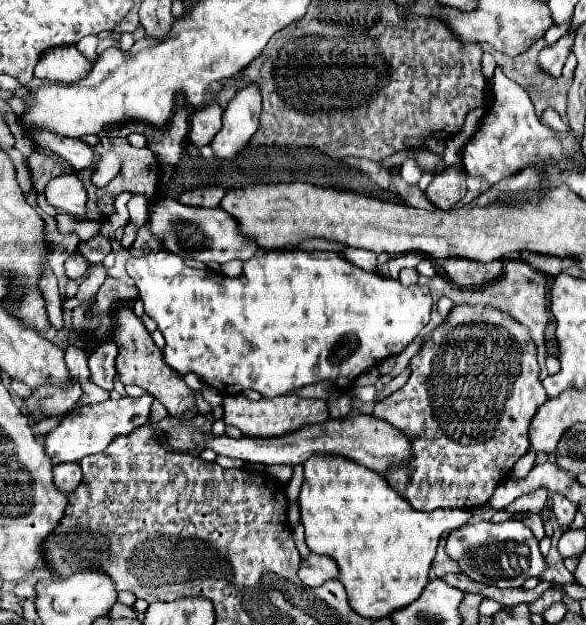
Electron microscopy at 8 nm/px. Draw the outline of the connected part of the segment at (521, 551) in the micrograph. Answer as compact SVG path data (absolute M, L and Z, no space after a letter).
M478 521L474 525L466 525L450 533L446 551L454 561L460 563L464 575L500 589L522 587L528 577L538 577L550 569L546 557L540 553L538 539L534 537L532 529L520 521L504 521L498 525L492 521Z

